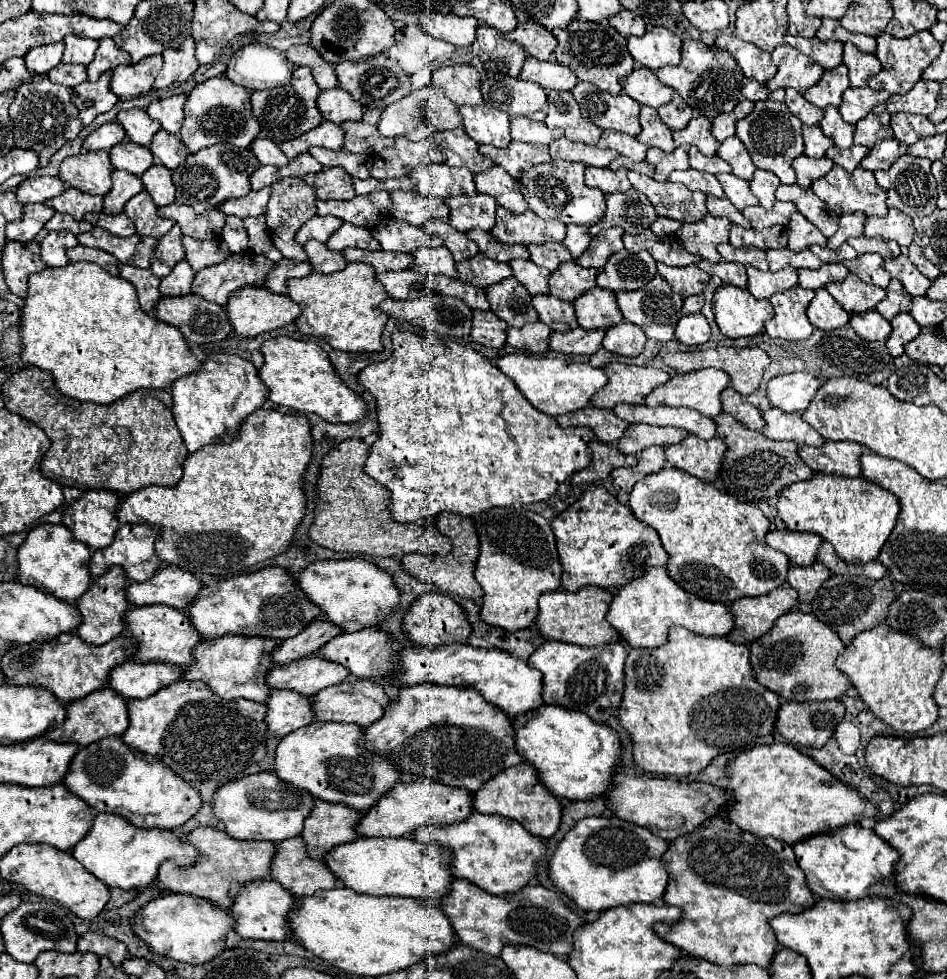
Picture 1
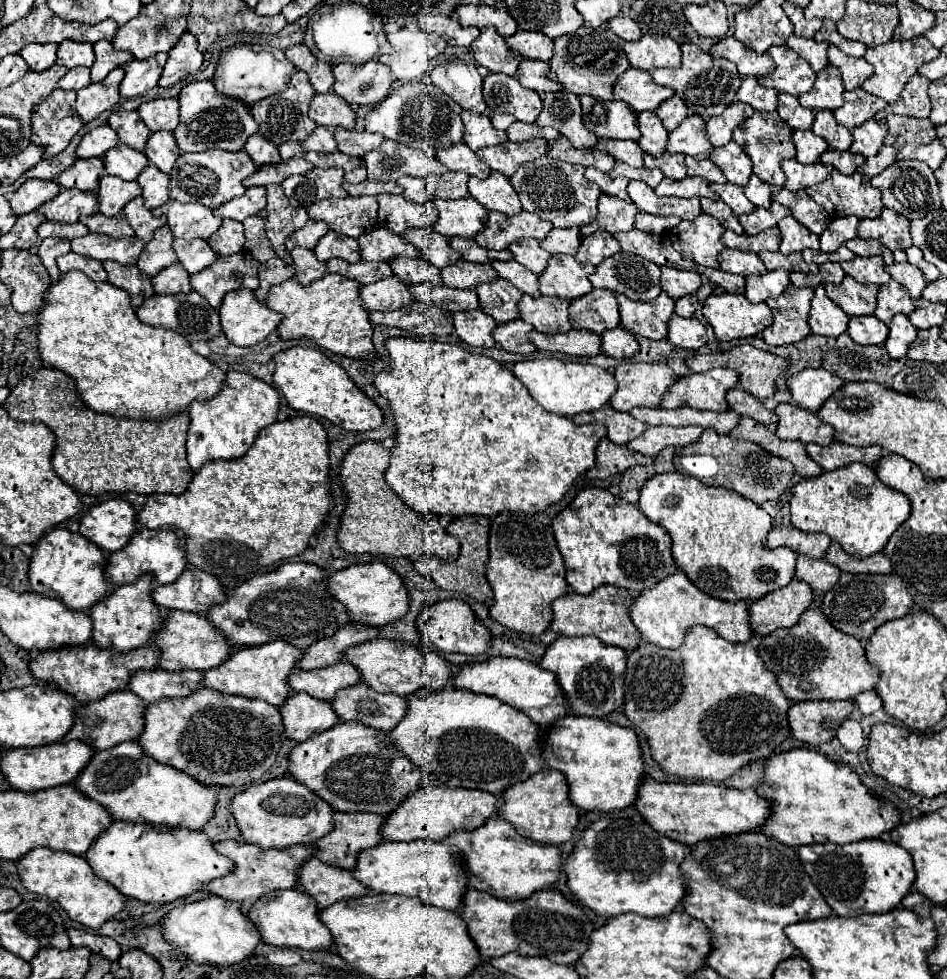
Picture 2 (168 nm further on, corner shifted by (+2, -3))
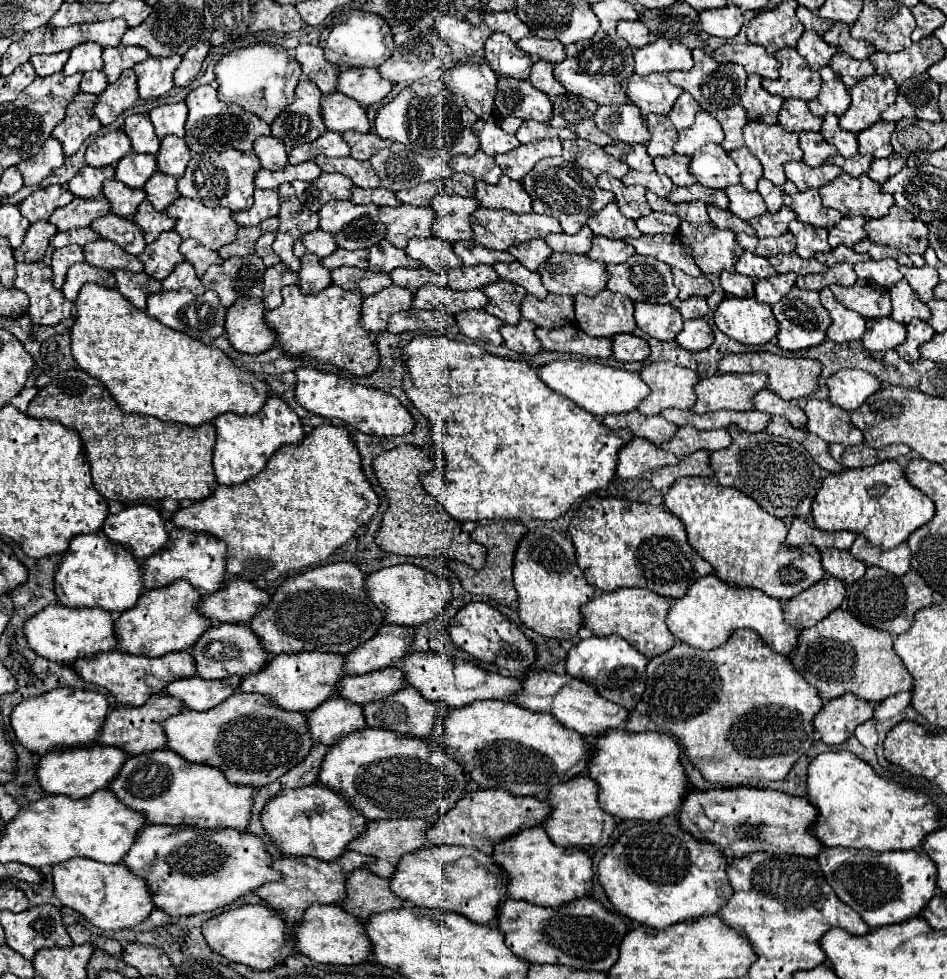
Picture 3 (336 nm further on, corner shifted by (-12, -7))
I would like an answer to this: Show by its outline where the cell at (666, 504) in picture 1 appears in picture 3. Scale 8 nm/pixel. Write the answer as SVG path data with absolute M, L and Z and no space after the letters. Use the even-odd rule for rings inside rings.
M684 477L664 495L664 505L686 525L688 541L704 557L716 575L738 587L754 587L770 597L788 601L824 577L820 549L786 547L786 525L772 517L756 501L734 487L720 485L714 477Z

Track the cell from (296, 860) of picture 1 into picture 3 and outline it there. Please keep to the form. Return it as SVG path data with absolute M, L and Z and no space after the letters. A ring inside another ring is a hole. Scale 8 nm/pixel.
M358 869L348 875L346 881L348 899L342 909L356 915L360 921L368 921L382 911L394 911L404 907L404 901L390 889L390 879L372 875L368 869Z

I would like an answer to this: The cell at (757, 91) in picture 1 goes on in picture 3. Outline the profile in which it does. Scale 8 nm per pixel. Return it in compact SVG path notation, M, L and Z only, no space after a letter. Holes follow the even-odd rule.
M748 75L746 81L746 93L742 97L742 107L746 109L746 115L750 121L762 121L762 123L778 123L778 111L784 99L770 95L760 85L760 75Z

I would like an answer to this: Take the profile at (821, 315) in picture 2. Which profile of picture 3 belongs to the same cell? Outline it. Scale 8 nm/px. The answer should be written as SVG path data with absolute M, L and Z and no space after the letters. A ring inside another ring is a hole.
M830 289L820 291L820 303L826 307L832 319L832 325L828 327L828 339L836 343L846 343L846 341L856 341L864 335L866 321L858 313L848 311L844 305L840 305L832 297Z

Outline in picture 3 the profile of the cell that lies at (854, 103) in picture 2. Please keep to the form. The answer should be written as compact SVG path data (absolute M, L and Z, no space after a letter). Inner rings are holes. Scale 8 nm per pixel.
M870 75L868 79L860 79L856 87L848 89L852 103L848 111L840 117L840 127L852 133L860 133L866 127L872 127L876 121L880 121L880 115L896 101L896 81L892 77L880 77L880 75Z

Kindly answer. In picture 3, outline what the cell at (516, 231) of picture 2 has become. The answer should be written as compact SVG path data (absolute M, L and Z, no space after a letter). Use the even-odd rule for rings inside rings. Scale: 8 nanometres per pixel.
M476 209L476 215L472 215L472 233L474 233L474 243L488 247L488 249L498 249L506 251L514 243L530 241L530 239L542 239L550 233L560 233L562 227L556 219L548 215L538 215L538 213L514 213L514 211L504 211L504 209Z

